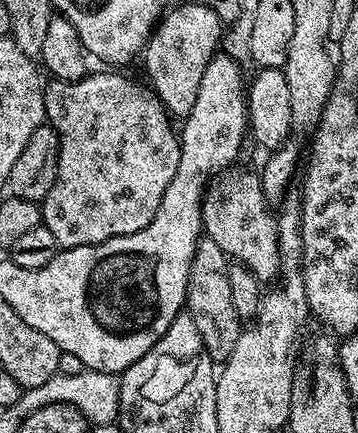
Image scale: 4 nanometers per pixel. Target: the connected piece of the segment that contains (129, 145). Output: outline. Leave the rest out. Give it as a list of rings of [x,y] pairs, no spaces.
[[[102,70],[106,72],[91,71],[83,80],[56,80],[51,79],[44,88],[44,106],[46,107],[46,118],[51,128],[56,130],[58,141],[60,142],[60,154],[58,155],[58,165],[56,166],[56,182],[52,182],[52,190],[40,201],[42,210],[42,223],[48,230],[52,230],[52,235],[56,238],[59,249],[79,248],[80,246],[94,246],[103,244],[106,240],[120,238],[124,234],[136,234],[136,230],[144,230],[152,218],[156,218],[156,210],[160,210],[160,201],[164,198],[164,190],[168,190],[168,182],[176,178],[176,166],[180,166],[180,143],[179,133],[170,123],[171,117],[168,115],[162,103],[159,102],[153,91],[141,88],[138,84],[133,84],[126,77],[121,76],[118,70]]]

